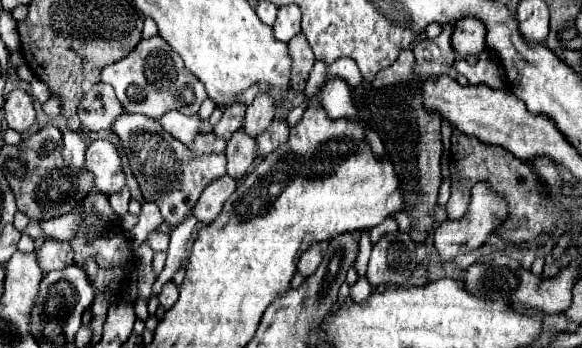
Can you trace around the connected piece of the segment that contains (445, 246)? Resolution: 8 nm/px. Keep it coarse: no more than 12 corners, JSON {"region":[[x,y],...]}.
{"region":[[486,183],[472,189],[464,217],[434,231],[440,263],[472,253],[506,219]]}

